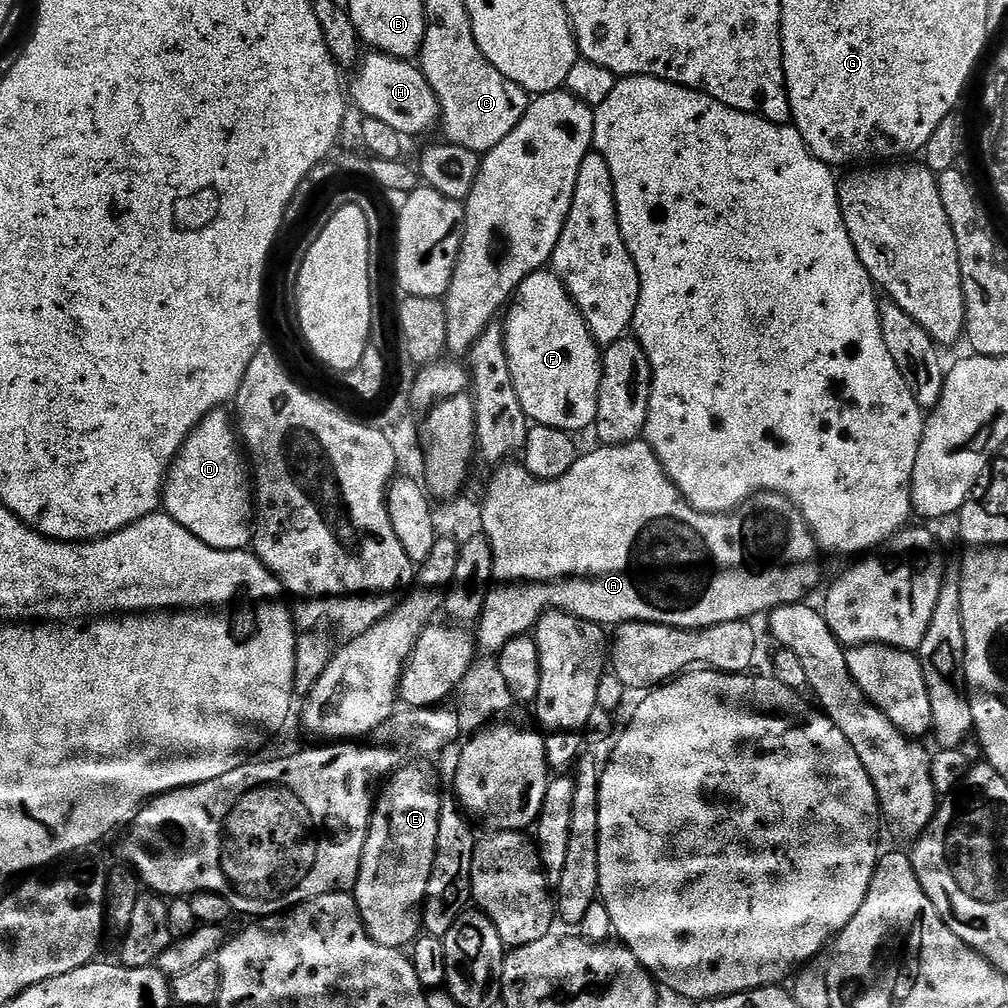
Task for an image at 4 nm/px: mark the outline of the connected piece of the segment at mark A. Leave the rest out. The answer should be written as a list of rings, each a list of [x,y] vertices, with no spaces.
[[[640,438],[631,440],[629,444],[596,446],[593,452],[588,452],[585,456],[584,453],[577,455],[574,466],[570,466],[570,470],[566,470],[560,480],[534,478],[520,462],[501,463],[493,472],[496,473],[484,492],[484,505],[480,508],[480,516],[478,515],[483,535],[490,542],[494,558],[492,585],[474,628],[474,639],[479,651],[484,654],[498,654],[506,642],[516,636],[531,633],[536,627],[536,619],[550,608],[561,608],[563,612],[601,626],[617,626],[631,620],[640,620],[642,623],[664,624],[667,627],[699,629],[731,620],[748,620],[756,612],[769,613],[783,604],[801,603],[807,597],[804,595],[820,580],[822,553],[816,546],[816,539],[812,536],[806,518],[796,509],[796,503],[789,496],[784,496],[781,492],[757,492],[730,512],[700,512],[686,502],[686,498],[677,490],[658,462],[654,450]]]

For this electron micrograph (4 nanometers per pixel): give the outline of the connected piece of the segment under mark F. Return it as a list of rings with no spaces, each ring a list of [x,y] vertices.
[[[551,270],[532,272],[512,293],[507,312],[508,317],[502,320],[502,327],[506,358],[510,362],[510,378],[514,390],[518,390],[518,402],[522,402],[522,410],[528,415],[529,421],[573,434],[579,434],[583,428],[591,429],[598,414],[602,348],[590,334],[564,283]]]

